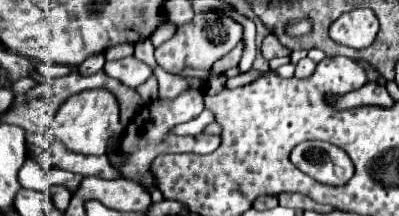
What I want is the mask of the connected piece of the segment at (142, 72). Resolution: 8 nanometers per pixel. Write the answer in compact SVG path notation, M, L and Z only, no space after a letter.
M126 56L122 60L106 62L104 72L130 88L138 88L152 76L152 68L144 62L140 62L136 56Z

